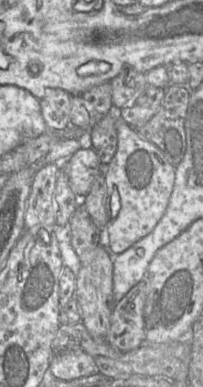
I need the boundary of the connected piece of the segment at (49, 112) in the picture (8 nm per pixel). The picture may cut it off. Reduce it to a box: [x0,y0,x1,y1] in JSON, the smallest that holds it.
[40,88,72,131]

